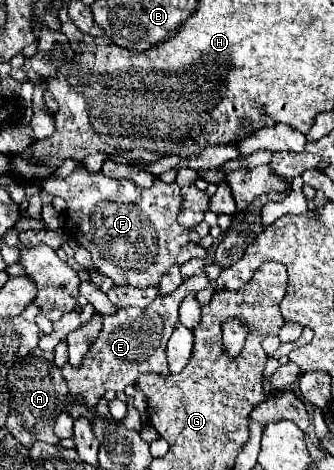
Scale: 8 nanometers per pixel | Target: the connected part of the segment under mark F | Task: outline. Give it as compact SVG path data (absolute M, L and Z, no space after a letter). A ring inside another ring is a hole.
M78 167L66 179L54 175L40 179L40 187L50 195L64 197L68 203L64 215L68 235L90 251L94 267L116 285L158 287L158 279L172 265L208 255L200 245L192 245L188 239L190 231L176 223L176 213L180 213L182 205L180 187L176 183L166 185L156 179L150 189L144 189L128 179L108 179L102 171L90 173Z

